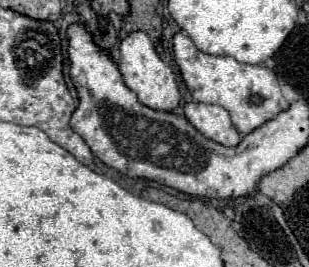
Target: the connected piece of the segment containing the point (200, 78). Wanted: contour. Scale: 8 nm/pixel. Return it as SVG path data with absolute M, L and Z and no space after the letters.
M177 33L173 37L173 55L193 99L199 103L215 103L225 107L241 135L251 133L289 107L281 93L277 75L265 65L243 65L237 63L233 57L207 55L199 51L185 33Z

